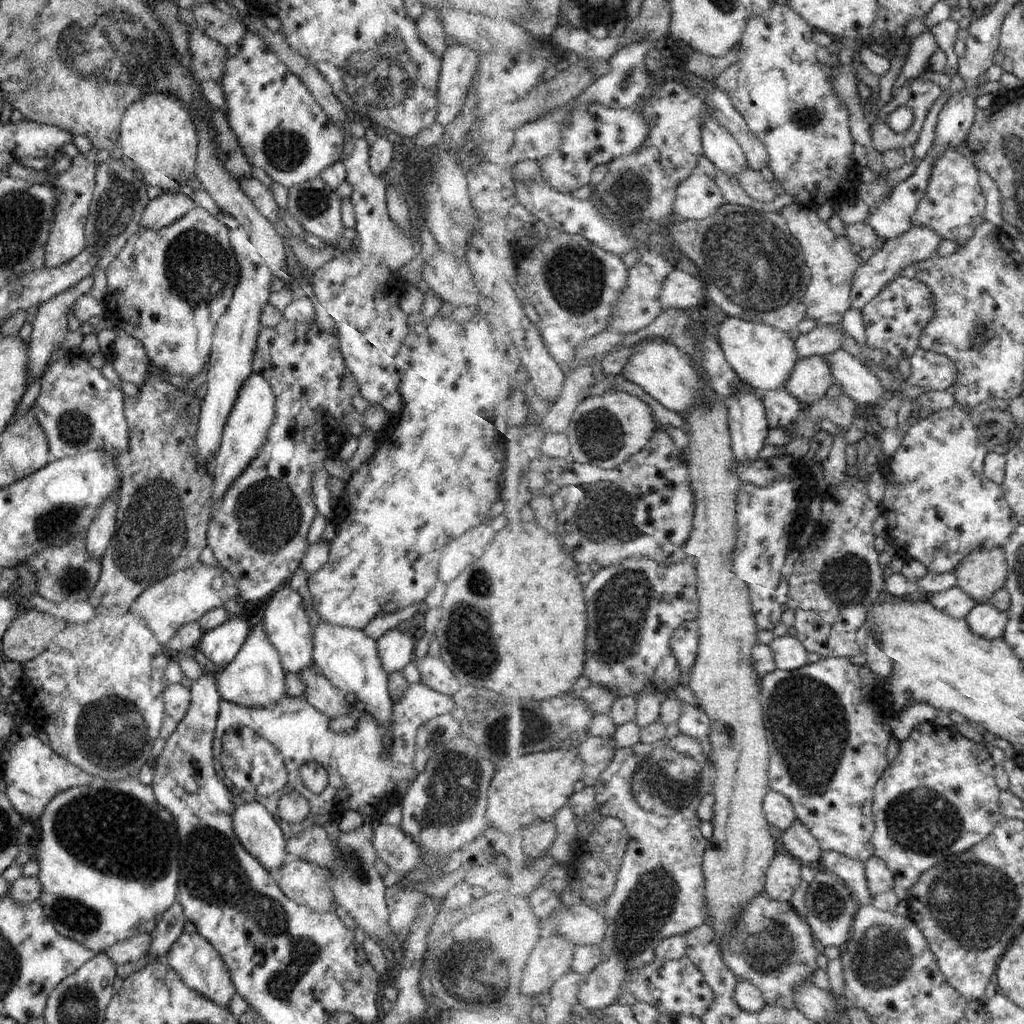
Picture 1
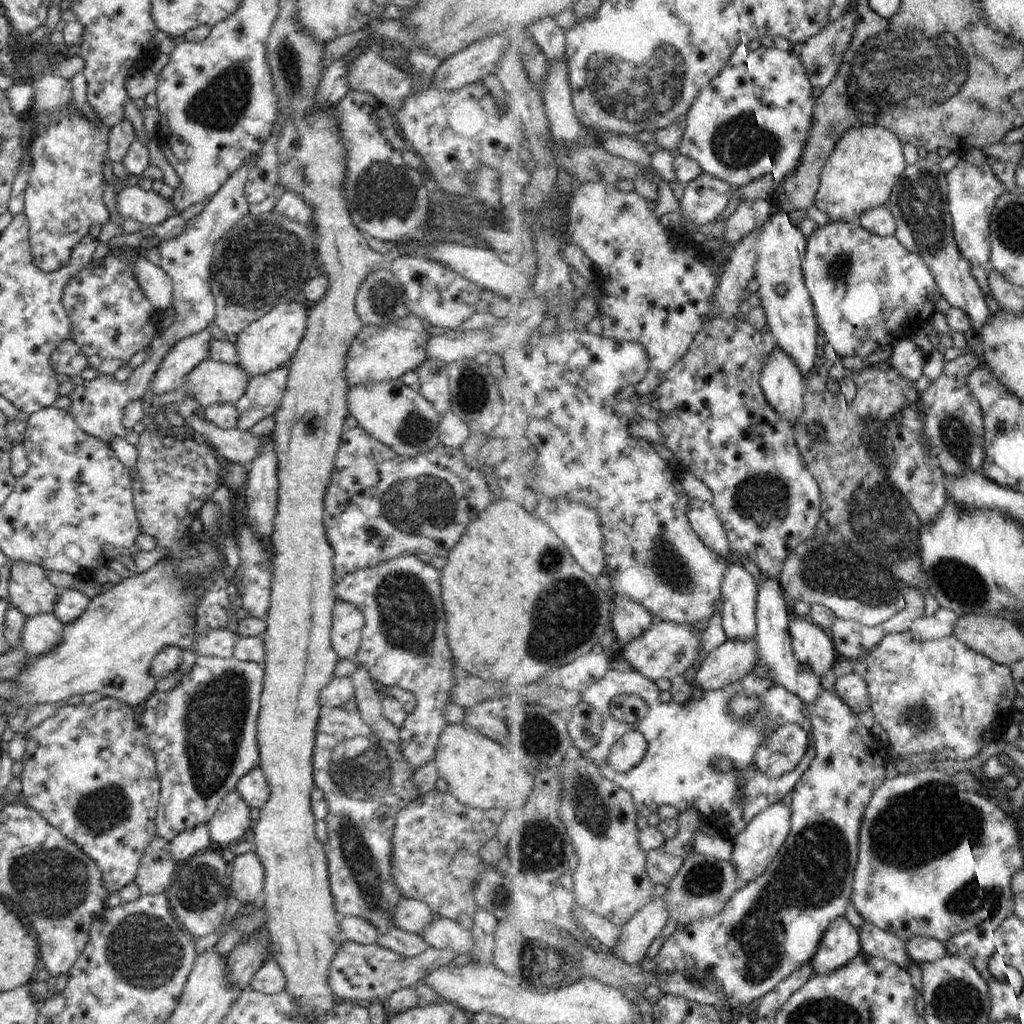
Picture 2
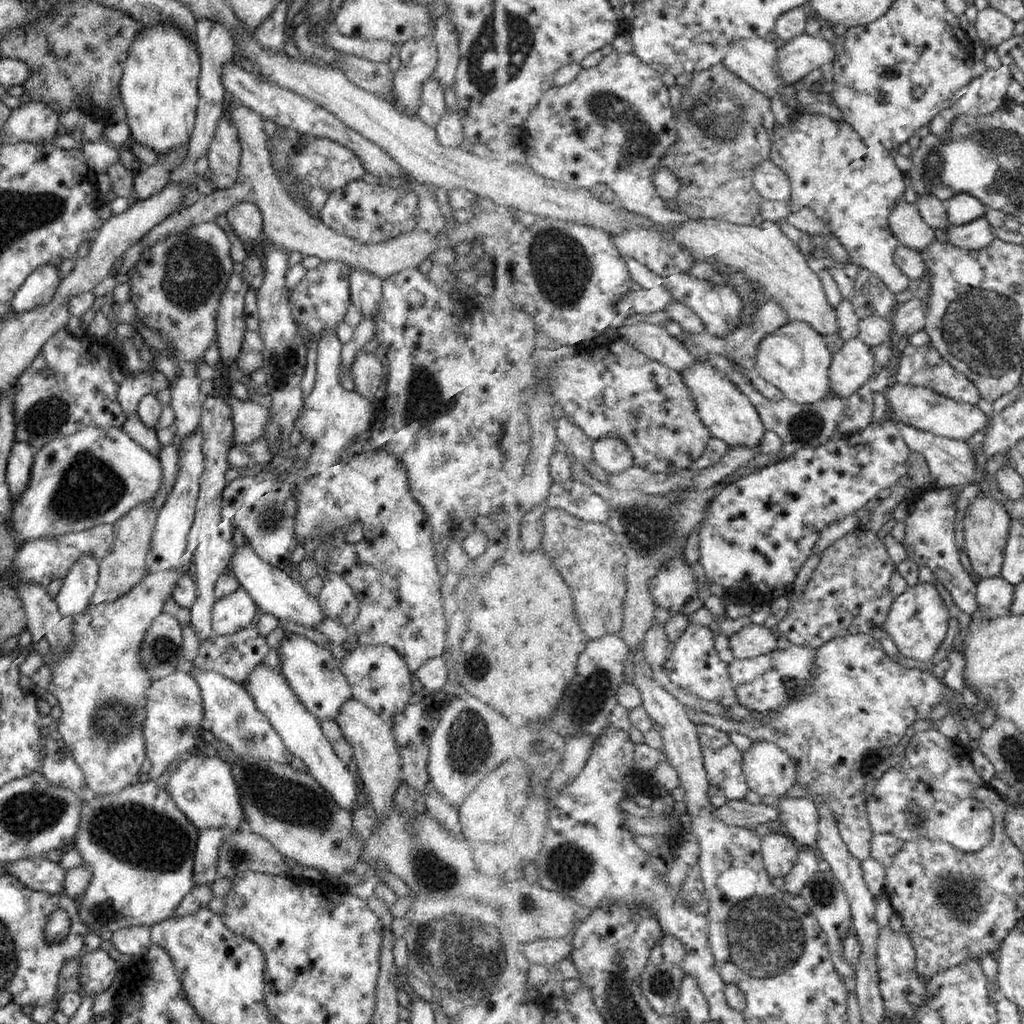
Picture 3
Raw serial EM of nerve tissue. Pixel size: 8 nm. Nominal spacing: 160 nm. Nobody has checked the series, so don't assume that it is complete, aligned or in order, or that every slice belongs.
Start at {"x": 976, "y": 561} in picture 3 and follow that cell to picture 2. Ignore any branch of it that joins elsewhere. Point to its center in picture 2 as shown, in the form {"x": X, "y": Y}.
{"x": 29, "y": 594}

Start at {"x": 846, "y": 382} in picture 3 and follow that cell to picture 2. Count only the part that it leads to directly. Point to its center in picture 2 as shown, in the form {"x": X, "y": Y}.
{"x": 212, "y": 382}

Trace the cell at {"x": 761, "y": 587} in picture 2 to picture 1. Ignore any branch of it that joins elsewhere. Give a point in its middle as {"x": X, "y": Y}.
{"x": 255, "y": 678}

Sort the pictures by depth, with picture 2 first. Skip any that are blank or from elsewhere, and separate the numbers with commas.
2, 1, 3

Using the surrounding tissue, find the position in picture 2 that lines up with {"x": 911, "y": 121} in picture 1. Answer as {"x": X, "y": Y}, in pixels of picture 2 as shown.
{"x": 103, "y": 118}

